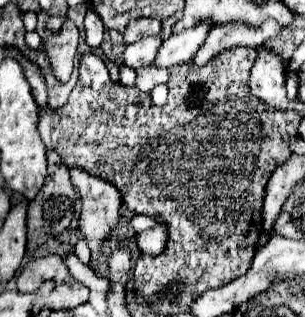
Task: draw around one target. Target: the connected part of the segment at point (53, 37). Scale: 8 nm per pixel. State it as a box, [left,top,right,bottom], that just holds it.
[37,20,79,82]

